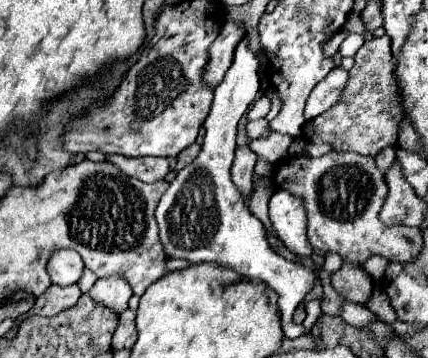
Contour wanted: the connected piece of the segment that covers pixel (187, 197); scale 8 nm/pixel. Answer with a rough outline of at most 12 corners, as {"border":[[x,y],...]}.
{"border":[[245,36],[213,94],[201,152],[155,216],[169,258],[219,264],[279,296],[283,334],[309,268],[271,250],[231,180],[259,92]]}

